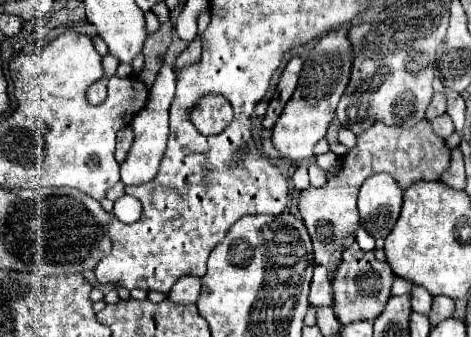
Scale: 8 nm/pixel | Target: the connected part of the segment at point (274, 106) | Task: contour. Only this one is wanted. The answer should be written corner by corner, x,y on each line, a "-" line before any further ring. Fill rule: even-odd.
295,55
295,57
291,57
287,67
283,69
281,79
279,79
277,89
275,89
275,95
269,101
269,111
263,117
263,127
265,129
271,129
271,125
275,125
275,121
281,115
285,103
291,99
291,95
293,95
293,91
297,87
297,79
299,79
301,67
303,67
303,59
299,55

